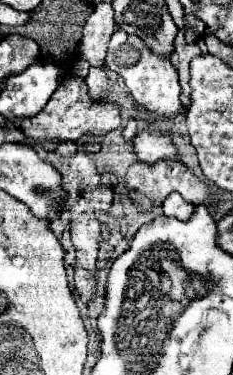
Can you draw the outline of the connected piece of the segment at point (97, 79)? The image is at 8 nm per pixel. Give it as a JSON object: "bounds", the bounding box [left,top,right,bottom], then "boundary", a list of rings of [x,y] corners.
{"bounds":[86,67,110,99],"boundary":[[[90,67],[90,73],[86,77],[86,83],[90,87],[90,95],[94,99],[104,99],[108,97],[108,87],[110,87],[110,79],[106,75],[106,69],[96,69],[96,67]]]}

